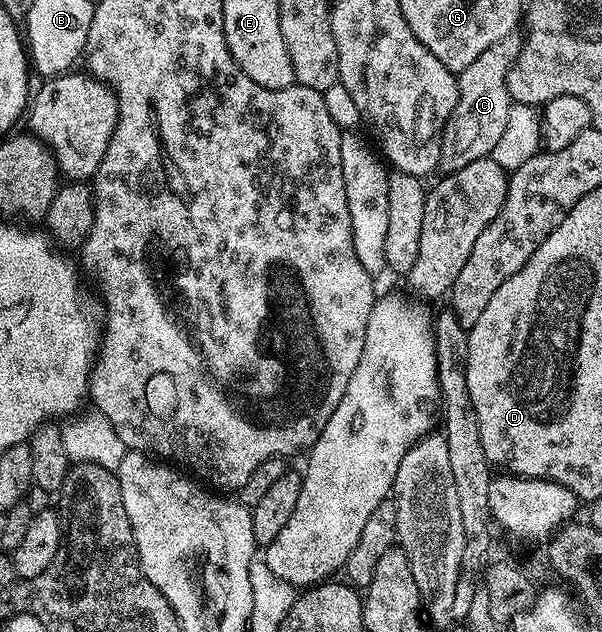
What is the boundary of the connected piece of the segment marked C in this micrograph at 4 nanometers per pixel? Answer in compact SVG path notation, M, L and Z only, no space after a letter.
M518 29L509 32L509 36L501 36L497 44L489 44L469 68L458 71L459 102L449 116L447 126L443 129L440 167L450 172L465 168L465 164L473 164L473 160L488 157L493 148L497 148L497 140L501 140L501 132L505 132L509 120L509 108L513 105L507 91L507 73L515 57L523 47L523 34Z

